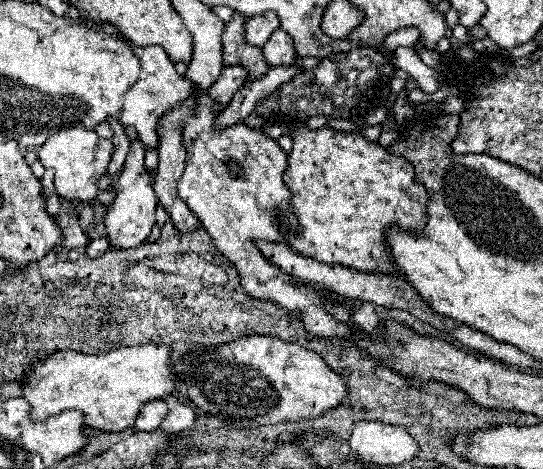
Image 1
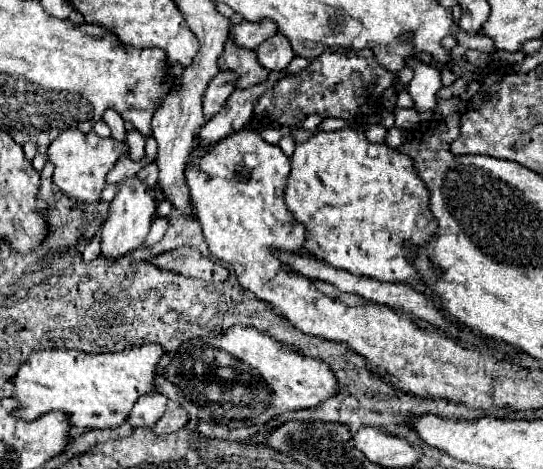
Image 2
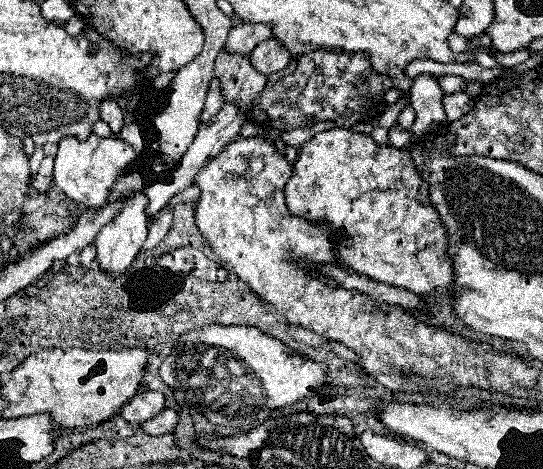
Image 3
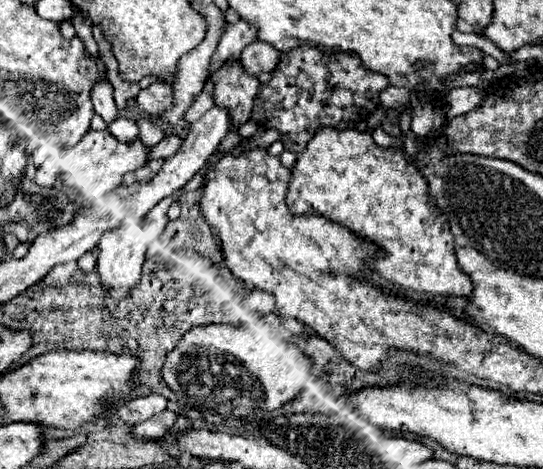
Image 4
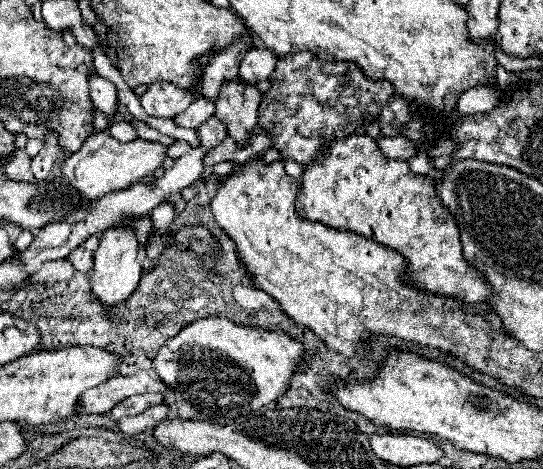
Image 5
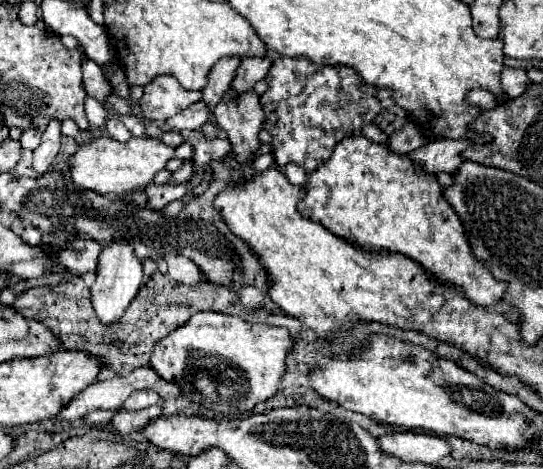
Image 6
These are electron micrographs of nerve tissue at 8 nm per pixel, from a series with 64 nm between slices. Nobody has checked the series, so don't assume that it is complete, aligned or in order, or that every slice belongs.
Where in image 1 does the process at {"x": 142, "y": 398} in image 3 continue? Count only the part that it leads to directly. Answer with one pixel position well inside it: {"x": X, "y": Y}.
{"x": 151, "y": 415}

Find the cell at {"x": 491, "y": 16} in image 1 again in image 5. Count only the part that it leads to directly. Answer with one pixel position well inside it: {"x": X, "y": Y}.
{"x": 532, "y": 24}

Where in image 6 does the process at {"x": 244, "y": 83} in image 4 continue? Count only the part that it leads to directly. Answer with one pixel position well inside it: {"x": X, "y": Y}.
{"x": 242, "y": 117}

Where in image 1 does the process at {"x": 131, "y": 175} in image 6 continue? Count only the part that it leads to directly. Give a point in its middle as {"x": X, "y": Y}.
{"x": 80, "y": 157}

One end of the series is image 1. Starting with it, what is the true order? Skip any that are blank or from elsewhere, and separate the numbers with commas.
1, 2, 3, 4, 5, 6

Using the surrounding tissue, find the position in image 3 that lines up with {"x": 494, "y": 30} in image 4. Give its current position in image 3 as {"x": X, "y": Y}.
{"x": 498, "y": 33}

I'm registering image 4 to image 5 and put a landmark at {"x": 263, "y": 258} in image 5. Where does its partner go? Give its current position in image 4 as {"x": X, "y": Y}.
{"x": 259, "y": 255}

